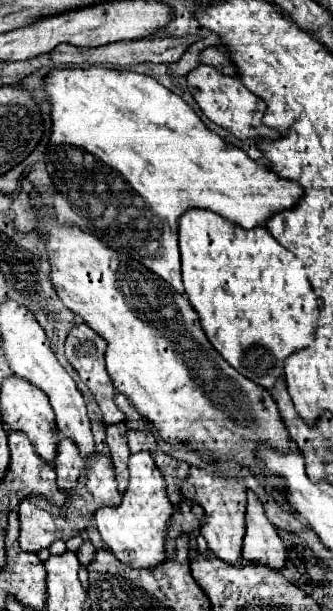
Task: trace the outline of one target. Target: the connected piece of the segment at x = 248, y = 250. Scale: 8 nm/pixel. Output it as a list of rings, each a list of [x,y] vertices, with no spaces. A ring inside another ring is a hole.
[[[187,209],[179,217],[179,251],[185,293],[199,315],[207,339],[233,369],[271,389],[277,375],[283,375],[285,357],[303,349],[315,337],[317,297],[307,281],[303,263],[265,227],[243,229],[209,209]]]

